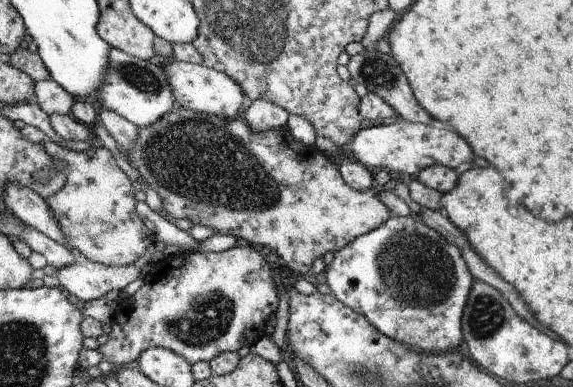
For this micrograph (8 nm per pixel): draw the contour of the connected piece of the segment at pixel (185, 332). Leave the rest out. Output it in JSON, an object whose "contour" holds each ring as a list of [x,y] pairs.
{"contour":[[[234,245],[230,250],[225,251],[184,251],[178,252],[177,254],[165,256],[161,261],[158,261],[152,265],[148,274],[143,278],[144,285],[141,286],[134,295],[129,296],[125,299],[119,300],[115,308],[112,308],[114,312],[111,322],[111,332],[108,335],[108,341],[100,345],[97,350],[102,352],[104,355],[103,360],[114,364],[114,370],[122,368],[122,366],[128,365],[129,362],[134,363],[135,360],[140,356],[143,350],[148,347],[162,347],[165,349],[170,349],[173,353],[187,360],[191,365],[199,362],[209,363],[213,358],[216,358],[222,353],[233,353],[240,350],[240,348],[246,348],[246,346],[251,347],[256,340],[258,340],[262,335],[267,334],[267,319],[276,313],[278,308],[278,296],[276,296],[276,288],[274,287],[274,279],[271,275],[270,261],[266,261],[262,258],[259,252],[254,250],[250,245],[236,246]]]}

